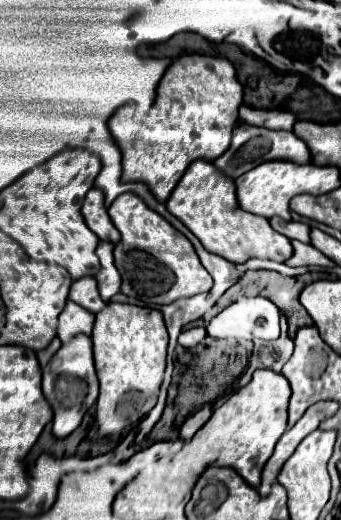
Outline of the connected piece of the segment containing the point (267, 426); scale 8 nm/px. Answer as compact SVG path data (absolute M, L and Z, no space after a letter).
M255 371L249 385L219 405L209 421L191 441L183 445L199 445L203 451L203 471L211 465L235 469L253 489L261 483L261 471L273 453L275 443L287 429L287 403L291 397L289 383L275 371Z

